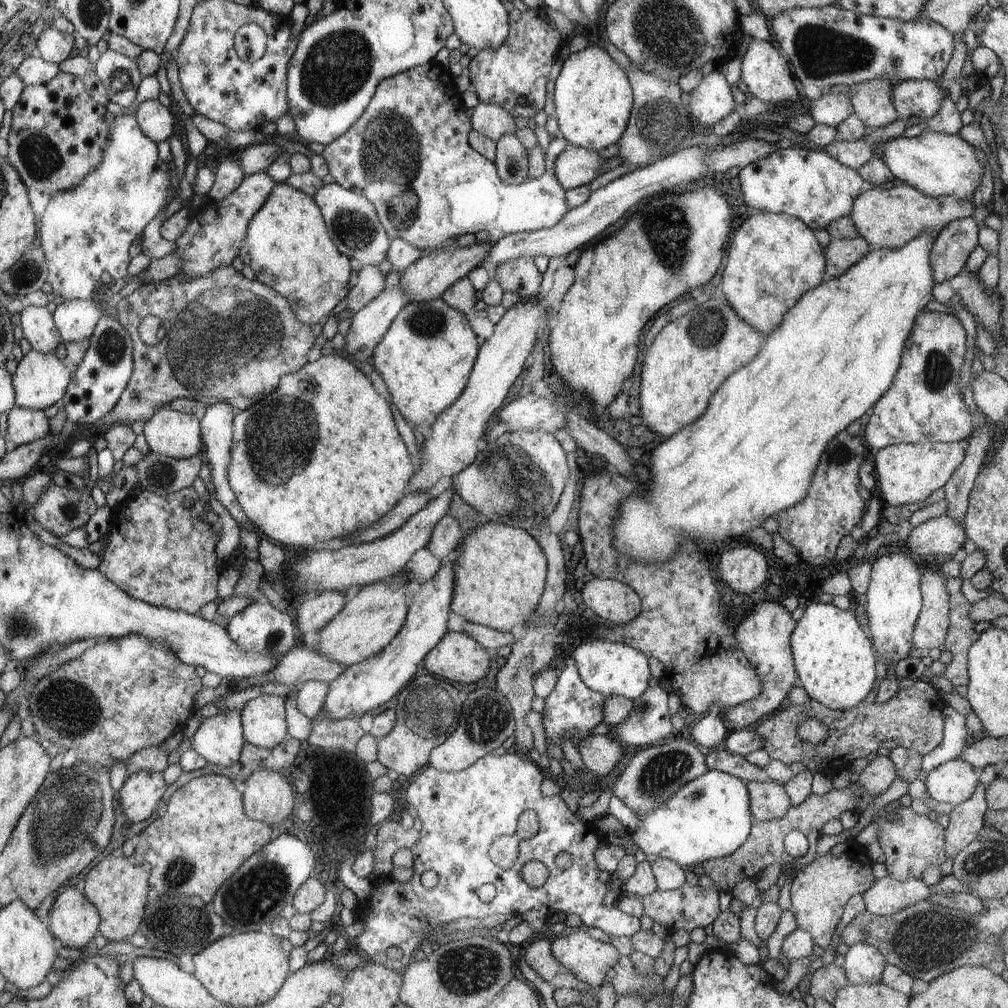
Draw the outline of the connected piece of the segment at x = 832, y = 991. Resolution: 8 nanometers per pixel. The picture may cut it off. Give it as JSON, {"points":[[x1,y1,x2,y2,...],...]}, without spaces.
{"points":[[833,962,821,967,812,973,808,990,814,999,823,999,828,1003,834,1003,836,994,840,988,849,984,847,973,842,966,836,966]]}

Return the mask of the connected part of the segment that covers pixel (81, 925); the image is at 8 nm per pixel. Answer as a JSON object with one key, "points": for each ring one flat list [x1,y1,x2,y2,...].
{"points":[[64,888,49,912,49,928,64,947,80,949,98,932,101,919,97,909,76,888]]}

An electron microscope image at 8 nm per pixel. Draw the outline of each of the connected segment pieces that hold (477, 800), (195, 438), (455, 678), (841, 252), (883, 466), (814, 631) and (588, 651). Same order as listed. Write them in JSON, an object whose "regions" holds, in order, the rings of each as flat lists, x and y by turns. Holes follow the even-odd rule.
{"regions":[[[510,750,503,756,487,756,474,762,469,768,459,772,439,772,430,766,411,779,411,784,406,788,407,801,414,806,418,818,422,821,422,830,419,832,419,840,411,849,414,858,414,876,410,882,396,881,391,875,380,877,372,884,370,897,365,902,358,902,354,909,356,920,361,921,363,932,350,941,351,948,364,954,370,963,383,965,400,974,413,961,414,950,421,948,420,942,426,940,429,935,442,932,447,924,460,918,482,919,495,914,514,913,522,915,528,910,538,909,547,916,564,912,566,915,576,914,580,917,583,927,594,930,600,929,610,937,631,938,641,930,641,923,637,917,623,914,616,905,612,908,604,907,604,898,607,884,599,880,601,869,595,860,596,850,602,842,606,842,604,836,592,822,580,822,578,816,570,811,564,800,558,795,546,797,540,794,542,784,542,770,530,762,524,756,510,754],[527,810,534,810,540,830,534,838,522,840,519,843,519,856,512,869,501,870,489,856,492,844,500,836,511,836,517,831,520,814],[559,852,570,852,573,864,569,869,558,868,554,858],[538,860,546,866,550,876,540,888,530,888,522,876,522,869,527,862],[426,870,433,870,439,877,438,885,432,889,426,889,420,882,420,877],[388,948,400,948,404,954,400,960,393,960,386,955]],[[165,406,144,424,143,436,152,453,188,459,201,454,203,436,200,436,200,424,196,416]],[[448,633,428,652,424,660,424,670,450,682,476,684,488,674,490,656,487,650,466,633]],[[864,237,856,238,831,238,824,252,827,260,827,272,830,279,844,274,854,264,858,264,868,252,872,250,870,244]],[[966,441,920,444,900,443,897,445,888,445,886,448,875,451,871,457,874,463,876,480,878,480,878,490,880,490,879,498,884,506,906,506,906,504,914,504,914,502,920,502,920,500,926,501,926,498,936,488,945,486,966,456,968,446,968,442]],[[819,601,804,605,804,609,804,616,798,620,795,633,791,636,791,652,802,688,810,699,819,701,827,708,844,711,856,707,872,692,876,682,876,656,870,638,862,632,856,616,850,611,839,610,832,604,821,604]],[[586,638,574,650,574,660,576,661,575,668,588,688,602,693,605,698,615,695,634,701,647,691,650,684,648,658,642,652,638,652,638,649,631,648,630,645]]]}

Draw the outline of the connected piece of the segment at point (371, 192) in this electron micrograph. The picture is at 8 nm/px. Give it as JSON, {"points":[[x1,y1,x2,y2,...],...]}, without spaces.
{"points":[[431,60,430,63,424,63,410,68,410,70,400,72,399,75,385,79,379,85,374,99,363,113,363,116,360,116,360,119,347,132,344,132,343,136,340,136,324,148,321,156,328,166,329,174,332,175,335,183,342,185,343,188,352,190,354,193,358,193,359,196,366,197,368,201,375,205,375,208,378,210,379,220,383,222,384,229,387,230,387,234,392,239,403,239,424,253,428,250,444,247,446,242,452,242,452,240,462,234,471,233,476,235,478,232,483,231,488,234,488,237,500,241,502,238,515,233,528,233,538,231,539,229,553,228,570,212,566,200,566,190,559,184,555,174,555,163,559,159,559,155,569,146,569,143,560,134,556,134,552,142,550,142,550,146,546,148,545,172,539,178,526,180,520,185,508,185,499,176,498,166,470,147,468,136,470,135,470,128,472,128,470,126,471,119,464,114,464,106,462,106,460,96,461,93,457,89,455,78,451,76,448,68,436,60]]}

